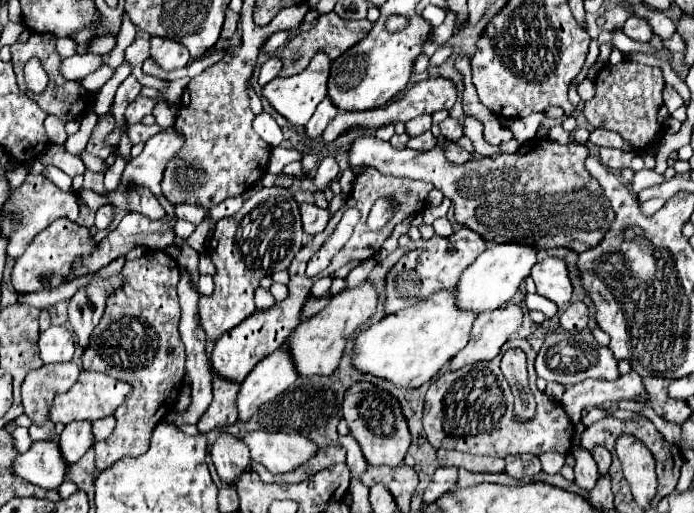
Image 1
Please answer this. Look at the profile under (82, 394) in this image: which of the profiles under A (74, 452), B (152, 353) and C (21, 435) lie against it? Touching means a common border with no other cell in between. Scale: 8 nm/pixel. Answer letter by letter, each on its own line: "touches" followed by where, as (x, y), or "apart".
A: touches (78, 420)
B: touches (115, 379)
C: apart

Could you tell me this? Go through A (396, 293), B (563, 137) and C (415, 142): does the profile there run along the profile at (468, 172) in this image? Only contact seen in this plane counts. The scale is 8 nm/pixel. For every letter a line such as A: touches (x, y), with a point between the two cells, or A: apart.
A: touches (474, 232)
B: touches (557, 142)
C: touches (420, 149)

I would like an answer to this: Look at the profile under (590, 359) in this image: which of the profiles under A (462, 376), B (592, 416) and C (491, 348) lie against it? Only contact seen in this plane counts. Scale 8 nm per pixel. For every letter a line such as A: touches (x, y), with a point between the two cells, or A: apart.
A: touches (534, 367)
B: apart
C: apart

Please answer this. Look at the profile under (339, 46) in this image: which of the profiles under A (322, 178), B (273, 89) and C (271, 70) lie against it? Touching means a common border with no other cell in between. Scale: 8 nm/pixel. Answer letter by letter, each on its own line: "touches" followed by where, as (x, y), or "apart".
A: apart
B: touches (307, 66)
C: touches (280, 64)

